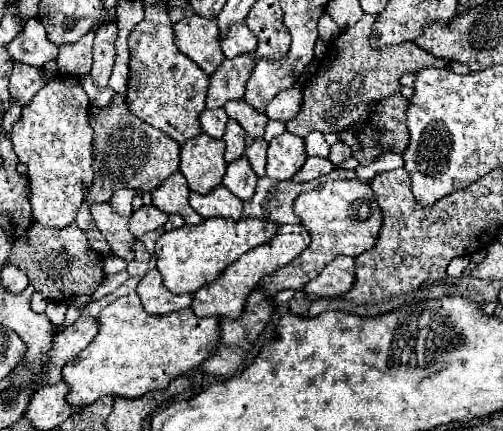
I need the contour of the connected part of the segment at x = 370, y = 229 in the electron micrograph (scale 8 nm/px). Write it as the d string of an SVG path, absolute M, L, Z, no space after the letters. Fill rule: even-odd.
M358 179L328 181L314 191L302 193L294 201L294 211L300 217L300 223L310 231L312 243L286 267L274 271L272 275L266 275L260 281L260 287L264 287L264 291L272 297L282 289L302 289L308 281L318 277L320 271L338 255L358 257L360 253L372 249L382 225L382 211L376 203L376 195L372 193L368 183Z

